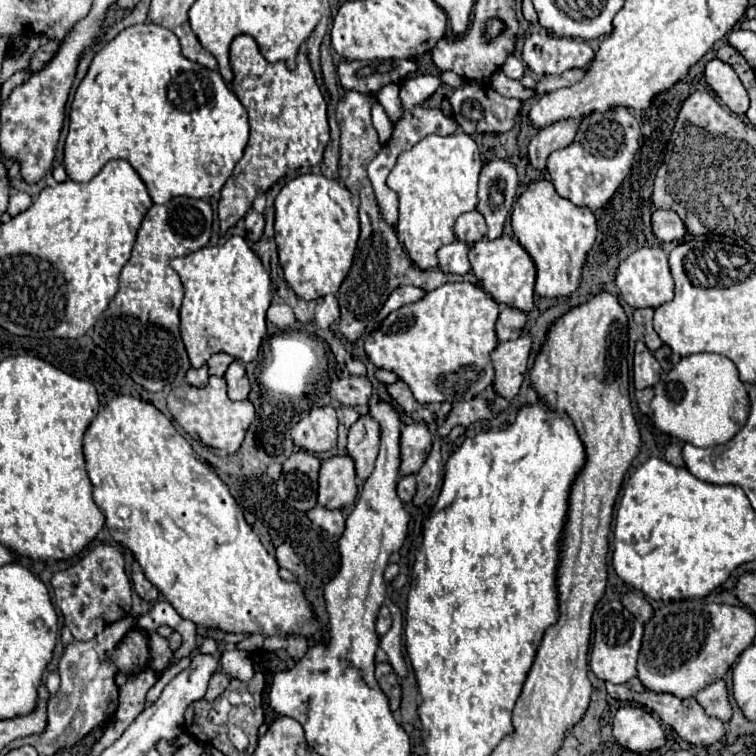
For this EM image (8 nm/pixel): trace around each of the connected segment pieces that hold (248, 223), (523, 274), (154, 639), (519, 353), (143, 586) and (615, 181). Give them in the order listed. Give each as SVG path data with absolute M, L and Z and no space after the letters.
M253 209L247 211L245 215L245 227L247 227L247 237L251 241L259 241L259 237L263 235L263 227L265 227L265 217Z
M501 235L497 239L481 239L469 249L469 261L471 271L481 281L483 289L491 293L491 297L497 303L505 303L511 307L517 307L521 311L531 311L533 307L533 287L535 287L535 263L531 255L521 247L521 243L515 237Z
M157 633L149 635L149 667L161 675L165 667L173 661L173 651L169 649L169 643L165 637L159 637Z
M521 335L515 341L499 343L497 349L491 353L495 365L495 381L493 381L495 391L509 401L521 389L527 359L531 353L531 343L533 343L531 335Z
M137 561L131 565L131 581L133 581L133 587L135 587L135 591L137 591L137 595L141 599L145 599L145 601L157 601L157 597L159 597L157 587L153 587L145 579L145 575L143 575L143 571L141 571L141 567L139 567Z
M611 109L611 113L593 113L585 117L577 129L575 141L567 149L551 153L547 159L547 171L557 193L577 207L591 211L601 209L625 181L635 153L639 149L639 125L627 109Z

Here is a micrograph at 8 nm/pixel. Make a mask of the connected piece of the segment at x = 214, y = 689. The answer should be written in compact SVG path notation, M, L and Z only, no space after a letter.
M215 673L215 675L211 677L211 681L209 681L209 689L207 689L207 693L205 693L205 699L207 699L207 701L213 701L215 697L219 697L219 695L227 689L229 681L231 681L231 677L229 677L227 673Z

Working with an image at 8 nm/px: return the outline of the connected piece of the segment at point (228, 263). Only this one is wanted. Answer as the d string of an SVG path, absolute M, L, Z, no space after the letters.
M239 235L221 247L203 247L171 261L185 287L181 305L181 339L191 367L201 367L215 353L227 353L243 363L251 363L267 335L265 313L271 303L271 281L257 253Z

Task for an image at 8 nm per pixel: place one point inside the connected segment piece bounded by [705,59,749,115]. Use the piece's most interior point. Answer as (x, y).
(722, 79)

